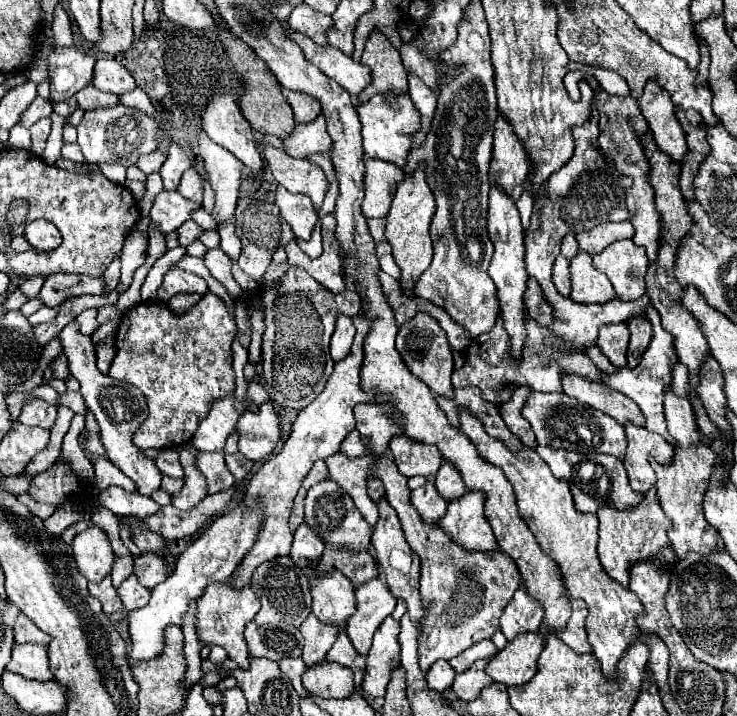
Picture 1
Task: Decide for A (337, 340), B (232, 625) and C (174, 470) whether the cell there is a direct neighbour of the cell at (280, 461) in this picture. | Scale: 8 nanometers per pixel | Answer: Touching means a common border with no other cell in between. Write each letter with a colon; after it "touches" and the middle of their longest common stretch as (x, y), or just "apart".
A: touches (352, 341)
B: touches (239, 585)
C: apart

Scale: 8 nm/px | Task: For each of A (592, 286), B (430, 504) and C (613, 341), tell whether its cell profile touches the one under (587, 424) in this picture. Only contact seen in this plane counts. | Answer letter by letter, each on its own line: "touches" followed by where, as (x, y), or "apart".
A: apart
B: apart
C: apart

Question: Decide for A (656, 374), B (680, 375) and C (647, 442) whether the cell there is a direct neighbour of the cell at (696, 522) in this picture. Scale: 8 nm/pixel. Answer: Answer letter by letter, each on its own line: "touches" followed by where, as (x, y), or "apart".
A: touches (664, 414)
B: touches (677, 393)
C: touches (658, 463)

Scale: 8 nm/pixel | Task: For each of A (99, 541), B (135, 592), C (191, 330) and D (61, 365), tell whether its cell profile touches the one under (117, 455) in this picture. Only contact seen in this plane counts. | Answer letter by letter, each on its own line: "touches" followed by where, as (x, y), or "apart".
A: apart
B: apart
C: touches (145, 417)
D: touches (67, 362)

